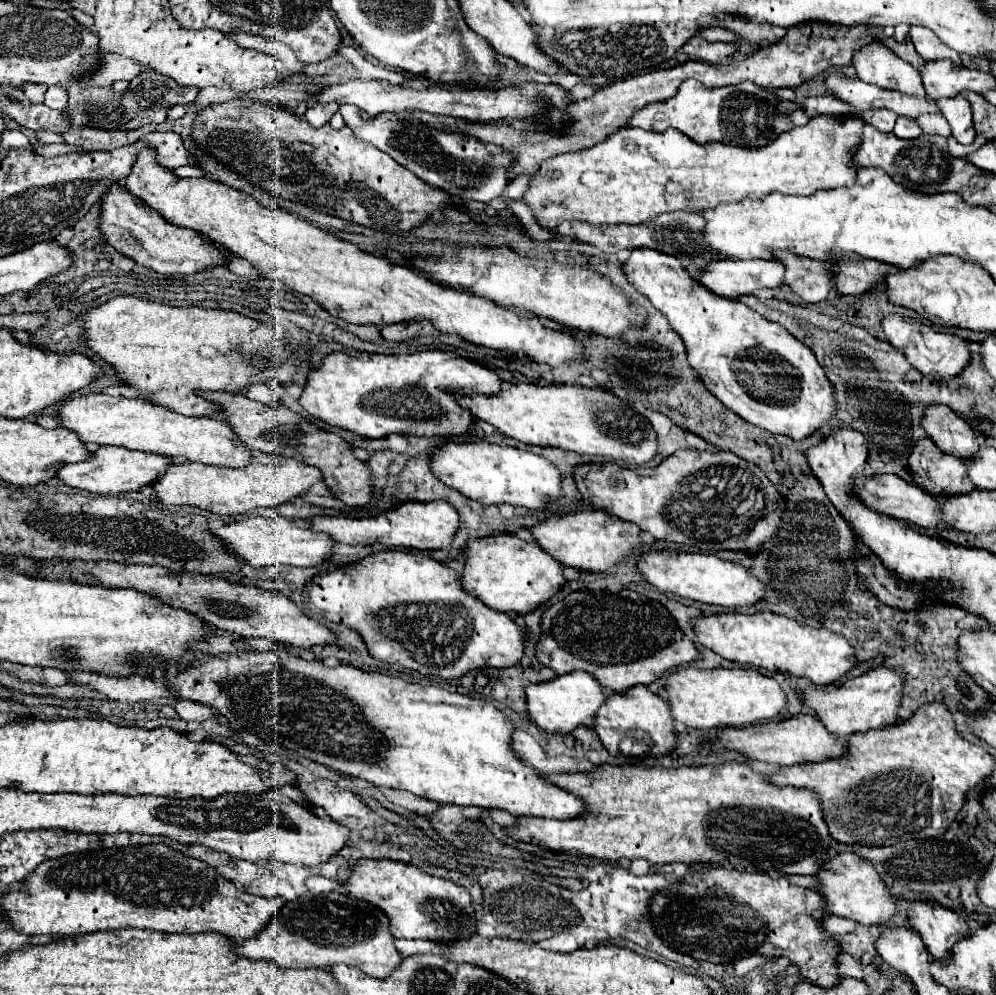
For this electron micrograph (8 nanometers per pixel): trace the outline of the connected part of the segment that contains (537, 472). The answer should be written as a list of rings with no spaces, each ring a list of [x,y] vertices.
[[[446,443],[432,455],[432,471],[442,483],[484,505],[508,503],[512,507],[544,509],[546,501],[562,497],[560,469],[546,457],[514,447],[490,443]]]

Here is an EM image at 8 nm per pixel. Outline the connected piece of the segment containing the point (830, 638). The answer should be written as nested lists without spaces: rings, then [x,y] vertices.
[[[770,611],[744,615],[744,613],[722,613],[710,617],[698,617],[694,621],[698,641],[718,653],[720,657],[736,663],[756,665],[768,671],[782,671],[796,677],[806,677],[816,685],[832,685],[856,667],[856,657],[850,653],[850,643],[840,633],[808,627],[790,617],[776,615]]]

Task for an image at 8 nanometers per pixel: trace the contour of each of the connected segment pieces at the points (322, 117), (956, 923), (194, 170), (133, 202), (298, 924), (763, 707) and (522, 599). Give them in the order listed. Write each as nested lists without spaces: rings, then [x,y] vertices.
[[[330,103],[330,105],[316,105],[316,107],[310,107],[304,117],[308,123],[312,123],[314,127],[322,127],[330,121],[330,117],[338,111],[338,105],[336,103]]]
[[[934,901],[914,903],[908,917],[910,917],[912,929],[920,933],[928,953],[932,953],[932,959],[938,959],[938,961],[950,959],[954,943],[970,935],[968,925],[958,913],[946,907],[940,907]]]
[[[185,165],[173,170],[179,177],[201,178],[204,176],[202,169],[196,165]]]
[[[110,185],[110,189],[106,189],[106,193],[100,197],[100,231],[108,245],[118,253],[164,275],[198,273],[198,269],[228,263],[214,241],[208,241],[202,237],[202,233],[194,233],[194,229],[182,229],[166,223],[158,211],[148,209],[142,199],[128,193],[122,185]]]
[[[338,891],[322,895],[304,893],[296,901],[286,903],[256,937],[240,943],[236,953],[296,969],[330,969],[336,963],[344,963],[382,979],[402,963],[402,955],[394,947],[394,941],[390,919],[368,901],[358,901],[356,897]]]
[[[678,669],[668,677],[666,689],[674,719],[700,731],[756,725],[782,715],[788,705],[778,681],[756,669]]]
[[[492,535],[470,541],[470,547],[466,549],[462,585],[468,593],[482,599],[484,605],[492,609],[526,615],[536,607],[548,603],[564,583],[564,565],[560,561],[554,561],[550,553],[542,551],[536,541],[528,543],[518,539],[516,535]]]

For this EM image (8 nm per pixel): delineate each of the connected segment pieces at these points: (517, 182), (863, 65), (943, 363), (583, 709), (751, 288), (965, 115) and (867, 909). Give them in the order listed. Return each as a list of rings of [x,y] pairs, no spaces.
[[[516,175],[506,183],[506,189],[502,191],[500,199],[512,199],[512,201],[520,201],[526,193],[526,187],[530,185],[530,177],[528,175]]]
[[[870,43],[858,49],[858,53],[854,53],[854,69],[864,83],[918,99],[926,97],[920,73],[886,45]]]
[[[888,315],[882,321],[882,329],[886,333],[886,341],[898,349],[900,353],[904,353],[904,357],[926,377],[930,379],[950,379],[956,377],[968,363],[970,359],[970,351],[964,343],[964,339],[960,339],[958,335],[950,335],[950,333],[940,333],[934,331],[930,325],[918,321],[918,319],[908,319],[902,315]]]
[[[574,671],[566,675],[558,675],[552,681],[542,681],[538,685],[530,685],[526,689],[528,697],[528,713],[530,719],[548,733],[570,733],[582,723],[592,723],[598,715],[598,709],[604,705],[608,693],[598,685],[596,677],[584,671]]]
[[[720,259],[710,263],[700,277],[700,283],[722,297],[750,295],[762,289],[778,289],[782,285],[782,277],[786,267],[778,261],[734,261]]]
[[[948,97],[948,99],[938,99],[936,101],[940,115],[948,121],[948,125],[952,127],[952,137],[962,143],[962,145],[970,145],[976,137],[976,131],[972,127],[972,111],[970,111],[970,103],[964,97]]]
[[[840,853],[820,867],[818,877],[822,881],[822,895],[828,901],[826,911],[832,915],[854,919],[862,925],[886,925],[898,915],[898,899],[890,893],[890,887],[882,881],[882,877],[878,877],[878,871],[864,857]]]

